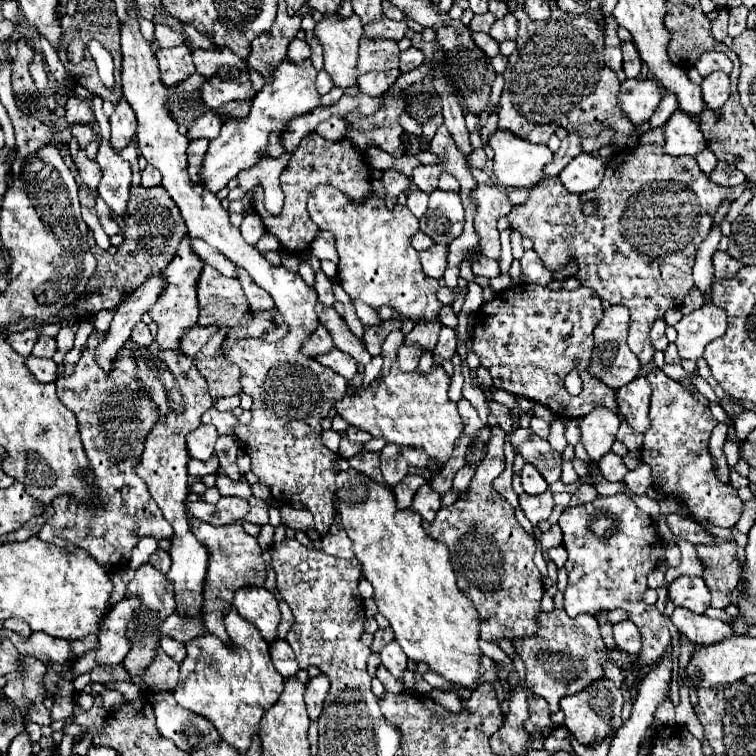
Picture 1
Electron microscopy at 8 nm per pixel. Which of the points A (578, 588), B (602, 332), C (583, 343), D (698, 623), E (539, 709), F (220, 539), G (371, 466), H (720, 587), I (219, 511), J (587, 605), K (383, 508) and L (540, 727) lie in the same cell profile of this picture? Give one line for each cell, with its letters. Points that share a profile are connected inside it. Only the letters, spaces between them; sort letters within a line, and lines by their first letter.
A J
B
C
D
E L
F
G
H
I
K

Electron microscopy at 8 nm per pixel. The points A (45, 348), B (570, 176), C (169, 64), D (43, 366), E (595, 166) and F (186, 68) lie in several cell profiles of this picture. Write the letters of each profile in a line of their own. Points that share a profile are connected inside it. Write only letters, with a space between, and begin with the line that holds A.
A
B E
C F
D

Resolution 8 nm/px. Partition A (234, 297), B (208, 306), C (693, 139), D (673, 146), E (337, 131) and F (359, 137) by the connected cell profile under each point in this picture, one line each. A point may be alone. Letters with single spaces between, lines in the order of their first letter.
A B
C D
E
F

